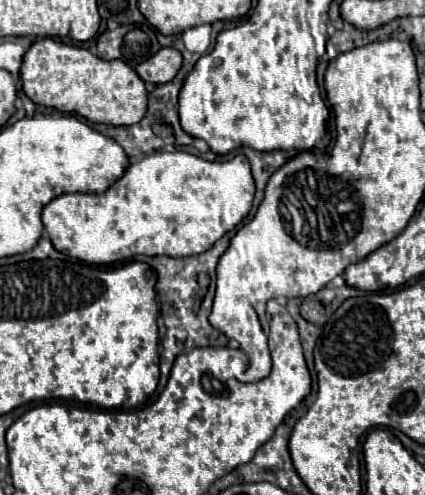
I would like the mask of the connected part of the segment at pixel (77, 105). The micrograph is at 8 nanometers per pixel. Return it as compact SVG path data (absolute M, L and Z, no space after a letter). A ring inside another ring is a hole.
M41 39L29 47L21 67L23 91L33 103L75 113L91 123L135 125L147 111L147 89L143 79L125 61L103 61L91 51L57 39Z

